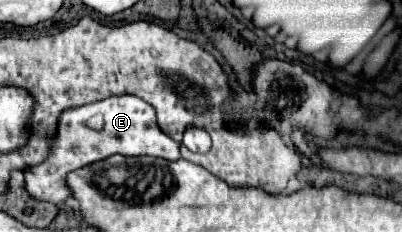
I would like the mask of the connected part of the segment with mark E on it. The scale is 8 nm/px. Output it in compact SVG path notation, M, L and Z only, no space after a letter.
M112 96L102 102L66 110L60 116L58 138L54 140L50 158L36 168L24 170L26 190L36 200L62 206L70 198L70 188L66 188L68 172L74 172L78 168L84 168L86 164L104 160L112 154L154 156L154 158L164 158L164 160L178 160L180 146L174 140L170 140L164 132L160 132L156 124L154 108L148 102L136 96Z

